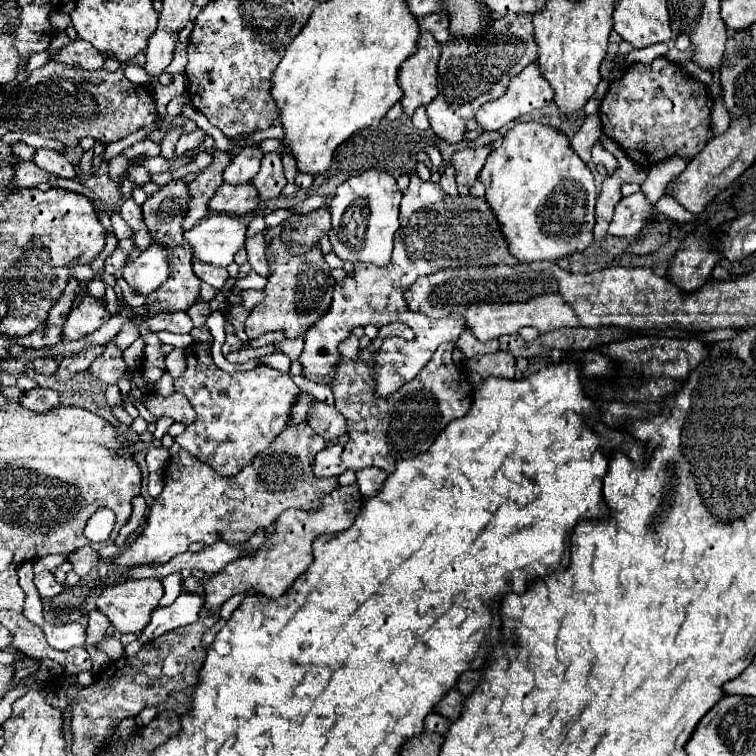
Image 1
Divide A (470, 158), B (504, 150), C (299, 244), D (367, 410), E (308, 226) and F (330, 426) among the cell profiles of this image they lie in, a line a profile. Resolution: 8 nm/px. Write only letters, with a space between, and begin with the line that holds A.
A
B
C E
D
F

